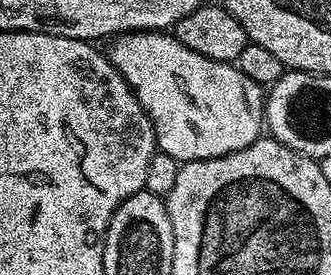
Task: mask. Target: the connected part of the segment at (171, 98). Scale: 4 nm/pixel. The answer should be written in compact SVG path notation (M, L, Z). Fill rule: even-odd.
M168 31L163 32L124 32L121 36L112 37L110 48L107 48L109 60L119 70L119 74L127 82L127 86L135 94L135 98L143 106L143 110L149 115L149 120L153 124L153 129L157 135L157 147L162 152L171 154L179 162L186 160L206 160L207 158L219 158L227 154L235 154L235 150L243 150L251 146L262 135L265 122L265 96L263 95L262 85L251 82L247 74L243 74L237 69L236 63L224 64L218 60L207 58L203 54L195 54L195 50L187 50L183 42L179 42L177 37Z

